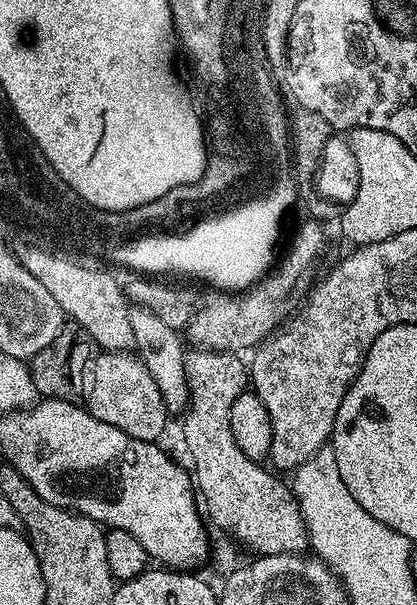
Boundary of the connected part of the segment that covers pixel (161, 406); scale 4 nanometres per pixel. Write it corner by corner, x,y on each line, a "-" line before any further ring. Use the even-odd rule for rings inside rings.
102,351
97,355
85,408
97,421
124,431
132,439
157,442
166,429
168,414
160,387
156,387
156,379
152,379
145,361
130,351

